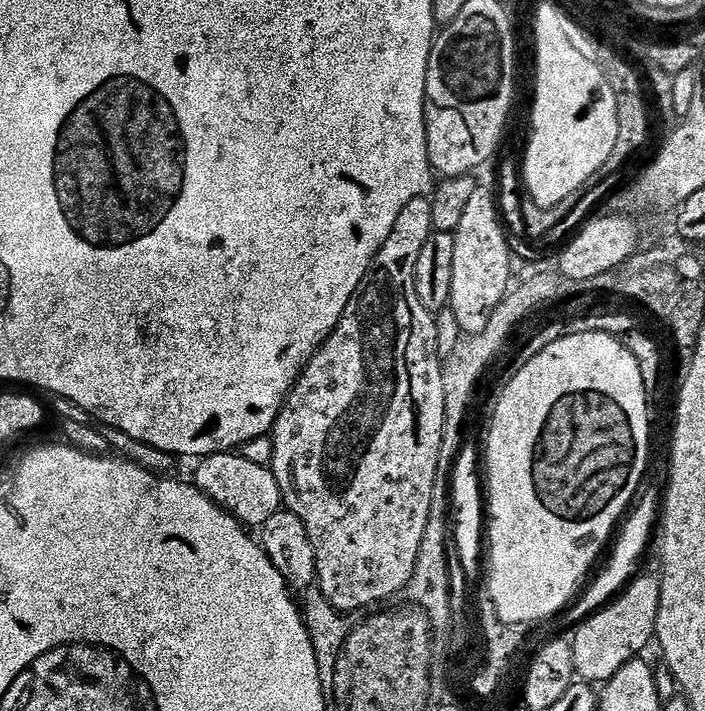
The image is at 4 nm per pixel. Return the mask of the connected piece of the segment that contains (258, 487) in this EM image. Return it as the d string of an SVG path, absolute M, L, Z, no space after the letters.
M235 451L215 452L212 456L203 457L197 464L200 465L194 477L196 487L249 529L263 529L264 524L281 510L278 478L272 473L271 467L258 465Z

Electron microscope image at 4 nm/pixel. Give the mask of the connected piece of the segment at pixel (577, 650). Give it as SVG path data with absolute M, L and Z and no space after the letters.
M637 575L615 599L593 612L575 629L576 636L571 637L571 642L577 677L593 686L607 684L622 666L637 659L643 653L640 651L653 643L659 609L660 576Z

